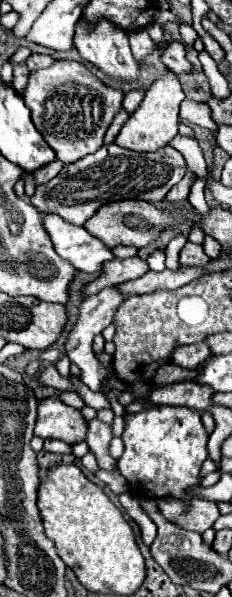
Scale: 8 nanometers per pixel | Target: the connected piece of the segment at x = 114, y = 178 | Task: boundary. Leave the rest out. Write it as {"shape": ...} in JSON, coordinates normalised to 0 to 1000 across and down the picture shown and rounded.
{"shape":[[[500,240],[440,243],[414,256],[276,276],[267,286],[207,307],[164,310],[138,343],[172,357],[241,357],[302,377],[362,377],[440,343],[526,333],[612,333],[681,340],[802,293],[802,270],[750,246],[707,246],[647,256],[595,256],[509,246]]]}

